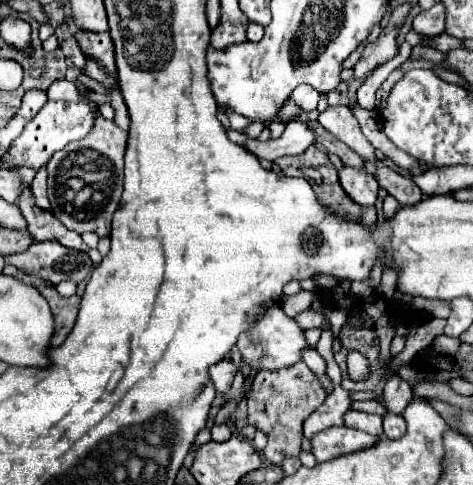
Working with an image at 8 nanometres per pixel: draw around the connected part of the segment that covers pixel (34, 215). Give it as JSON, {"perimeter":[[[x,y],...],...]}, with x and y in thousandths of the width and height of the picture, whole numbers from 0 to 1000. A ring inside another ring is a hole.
{"perimeter":[[[49,381],[44,402],[40,402],[40,431],[49,439],[49,447],[57,452],[61,464],[61,480],[74,489],[74,497],[125,497],[129,505],[146,509],[146,513],[167,513],[167,518],[184,518],[184,505],[175,501],[171,485],[163,485],[159,476],[146,476],[142,468],[133,468],[133,460],[125,460],[112,439],[104,435],[82,435],[82,427],[70,419],[70,394],[61,381]]]}

